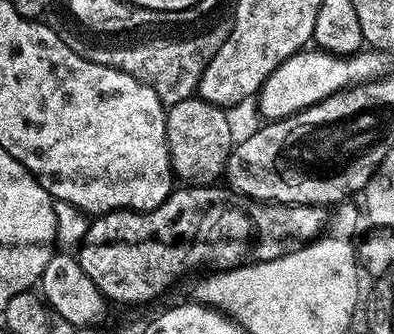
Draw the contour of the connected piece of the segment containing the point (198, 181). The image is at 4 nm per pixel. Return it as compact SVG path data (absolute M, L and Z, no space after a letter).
M193 97L186 101L171 104L166 111L166 141L168 142L168 156L172 166L172 174L184 185L212 185L216 179L225 174L228 158L232 155L234 138L232 139L232 123L228 120L229 112L223 107L214 105L210 101Z

